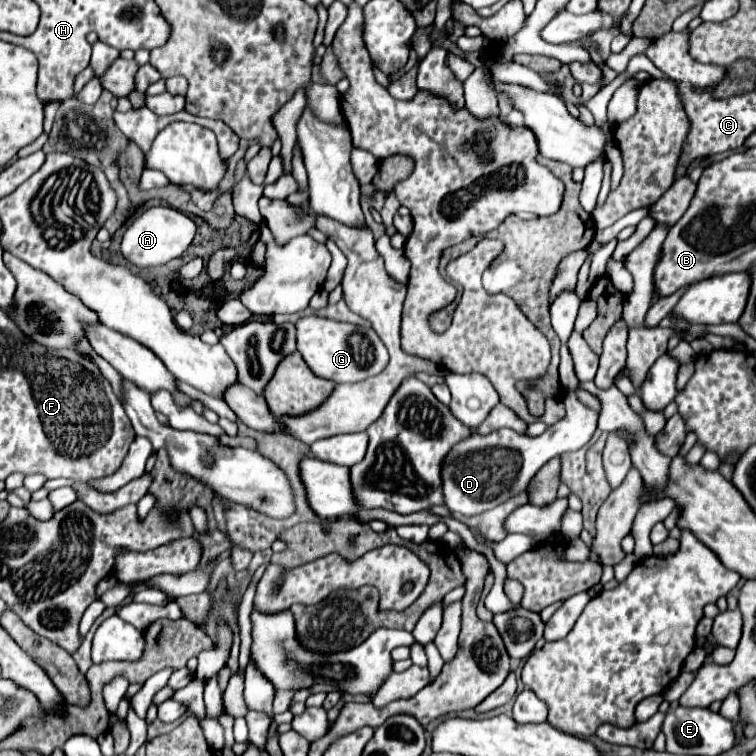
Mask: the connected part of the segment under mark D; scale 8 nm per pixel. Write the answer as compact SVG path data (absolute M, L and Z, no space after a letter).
M566 392L562 402L566 406L566 416L536 438L522 436L510 428L500 428L490 434L474 432L470 434L470 438L458 442L458 446L450 450L450 456L442 460L442 492L446 498L446 506L452 512L464 516L492 510L494 506L526 490L528 482L550 458L586 446L596 430L598 412L582 404L576 392Z

